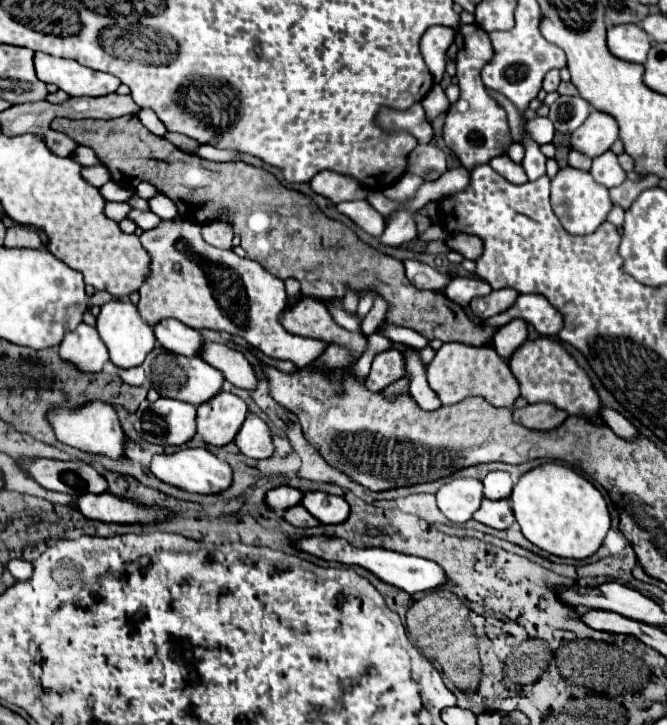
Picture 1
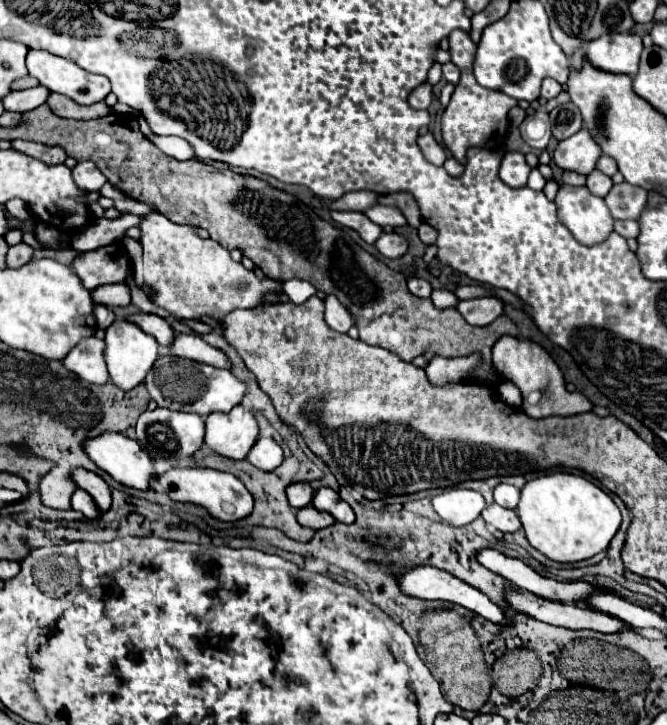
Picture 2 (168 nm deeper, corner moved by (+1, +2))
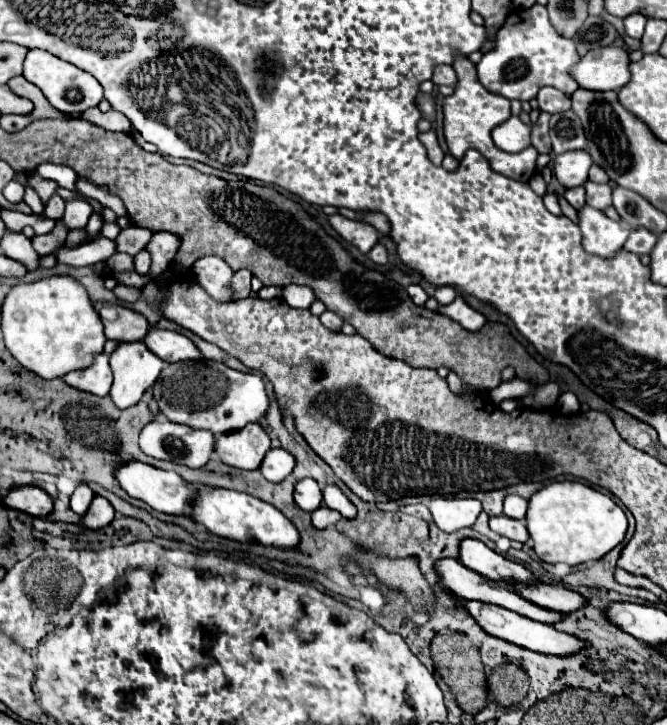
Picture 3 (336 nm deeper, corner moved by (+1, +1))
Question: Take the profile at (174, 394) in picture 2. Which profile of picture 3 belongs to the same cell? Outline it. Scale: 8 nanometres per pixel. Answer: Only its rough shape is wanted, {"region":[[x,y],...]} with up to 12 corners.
{"region":[[166,363],[152,387],[172,423],[232,433],[260,423],[256,373]]}

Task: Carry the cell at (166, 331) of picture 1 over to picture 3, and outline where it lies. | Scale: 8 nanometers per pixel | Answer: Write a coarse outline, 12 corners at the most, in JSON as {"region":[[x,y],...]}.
{"region":[[96,301],[106,337],[142,341],[150,329],[140,313]]}

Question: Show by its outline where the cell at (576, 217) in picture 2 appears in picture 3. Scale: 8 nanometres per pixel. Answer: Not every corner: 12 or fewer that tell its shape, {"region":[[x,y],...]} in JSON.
{"region":[[578,211],[584,249],[616,257],[630,235],[628,227],[602,211]]}

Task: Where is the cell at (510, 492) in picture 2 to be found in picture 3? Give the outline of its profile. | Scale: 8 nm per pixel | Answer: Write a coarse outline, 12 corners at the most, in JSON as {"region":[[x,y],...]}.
{"region":[[508,495],[504,515],[522,521],[528,511],[528,501],[518,495]]}

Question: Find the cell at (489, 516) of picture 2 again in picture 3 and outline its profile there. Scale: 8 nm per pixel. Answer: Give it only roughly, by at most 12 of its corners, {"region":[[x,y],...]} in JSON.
{"region":[[490,517],[490,529],[512,541],[530,539],[524,521]]}

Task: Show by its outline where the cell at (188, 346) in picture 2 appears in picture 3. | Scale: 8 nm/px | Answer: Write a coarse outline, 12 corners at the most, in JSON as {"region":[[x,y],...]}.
{"region":[[148,329],[144,345],[162,361],[198,359],[194,343],[176,331]]}

